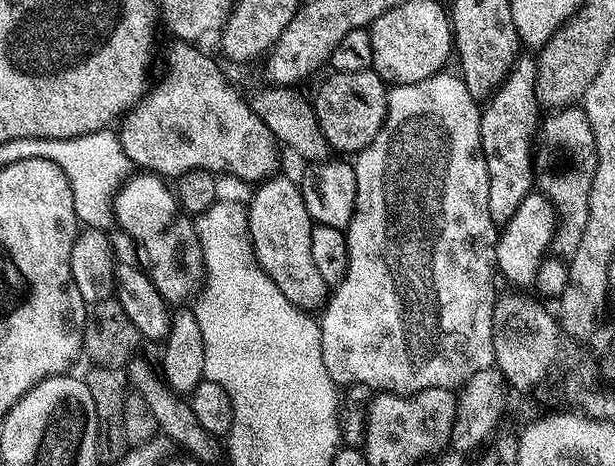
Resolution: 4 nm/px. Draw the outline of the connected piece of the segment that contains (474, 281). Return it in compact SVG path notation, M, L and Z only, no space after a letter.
M442 72L427 80L402 86L390 85L386 100L386 118L378 135L352 159L355 168L355 208L345 230L349 249L347 276L332 291L319 318L323 364L331 372L331 380L338 387L367 384L374 392L387 394L414 394L427 388L453 390L464 386L475 372L483 372L494 365L493 314L497 311L499 293L493 283L498 273L497 239L499 226L487 212L487 164L481 147L481 112L478 99L467 92L467 84L456 73Z

